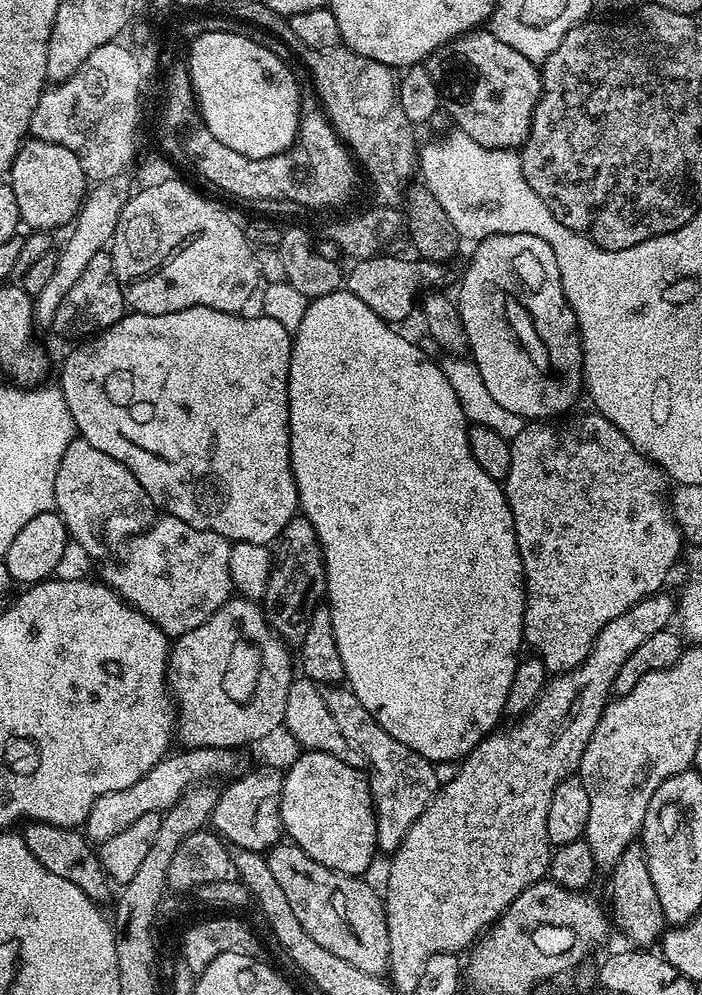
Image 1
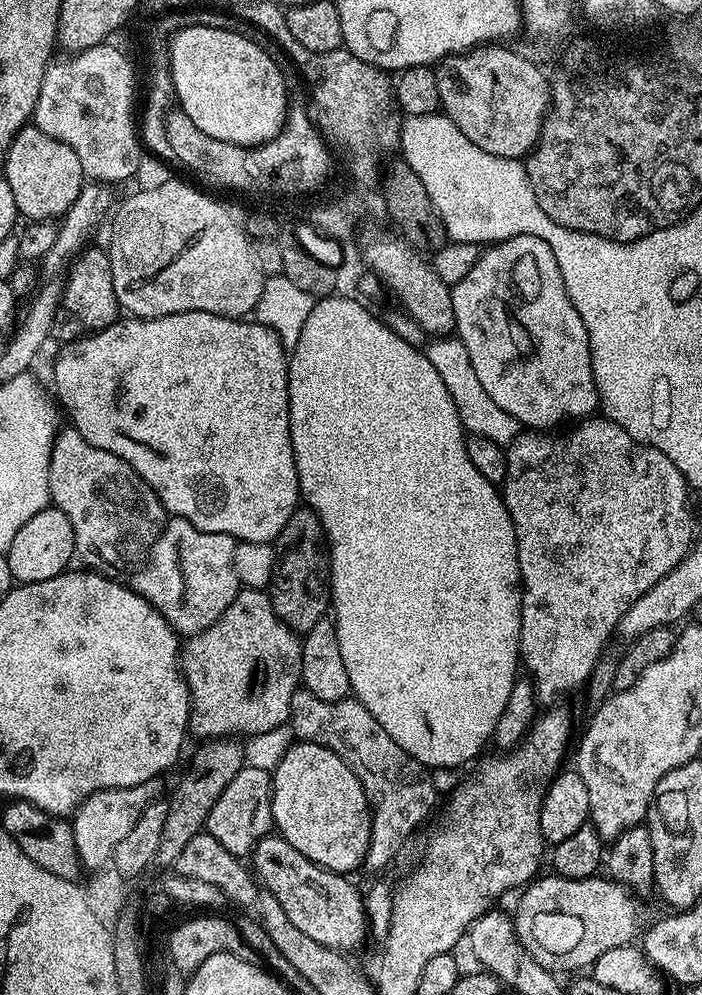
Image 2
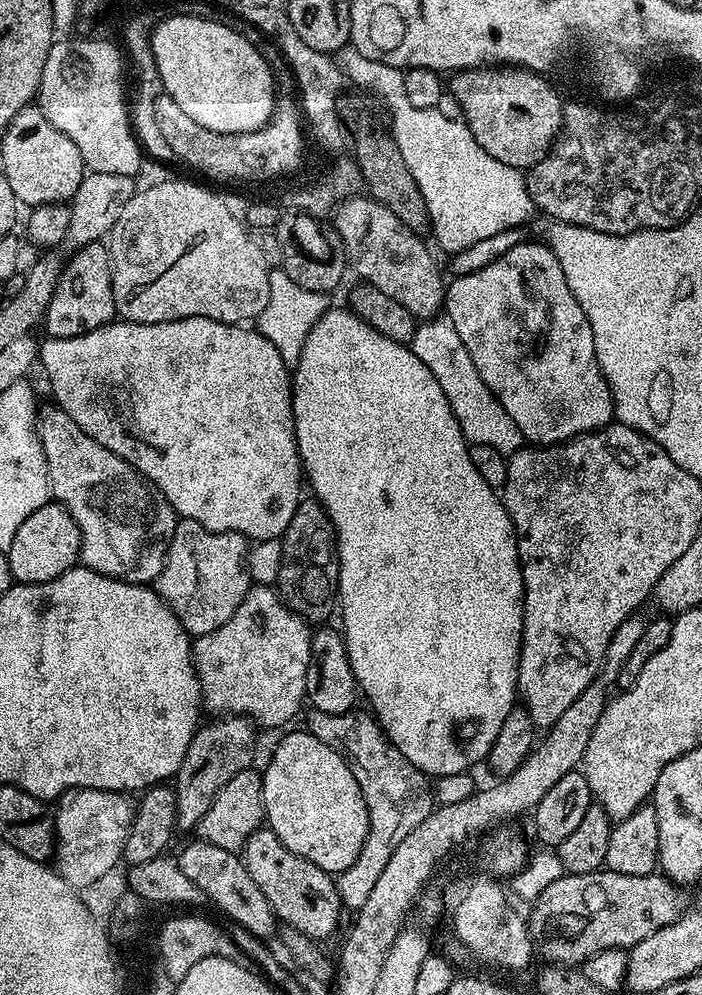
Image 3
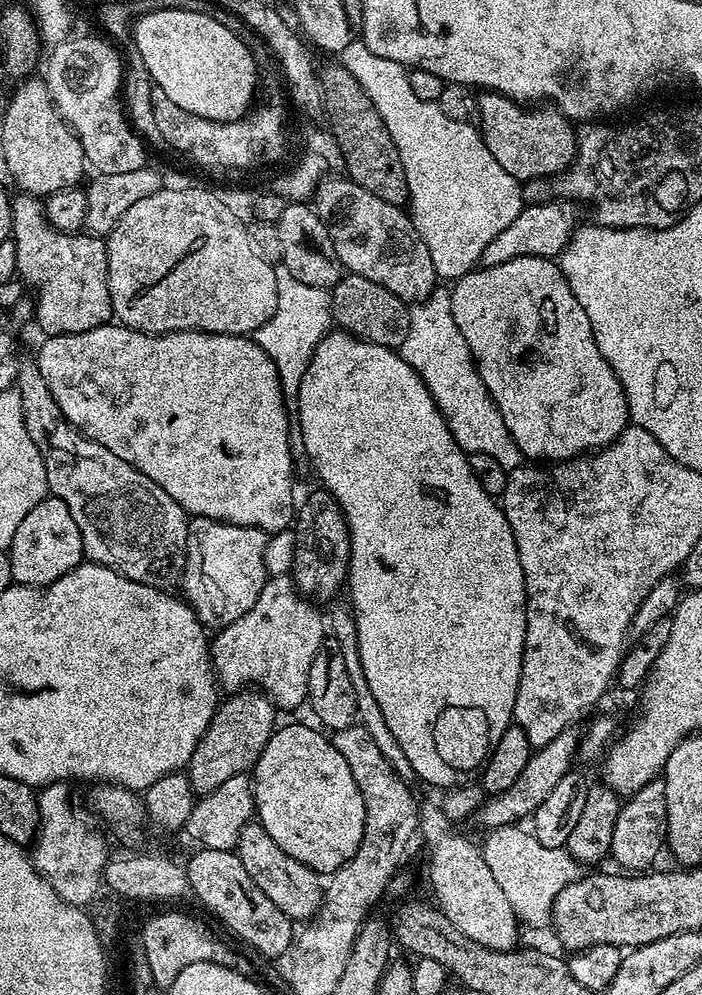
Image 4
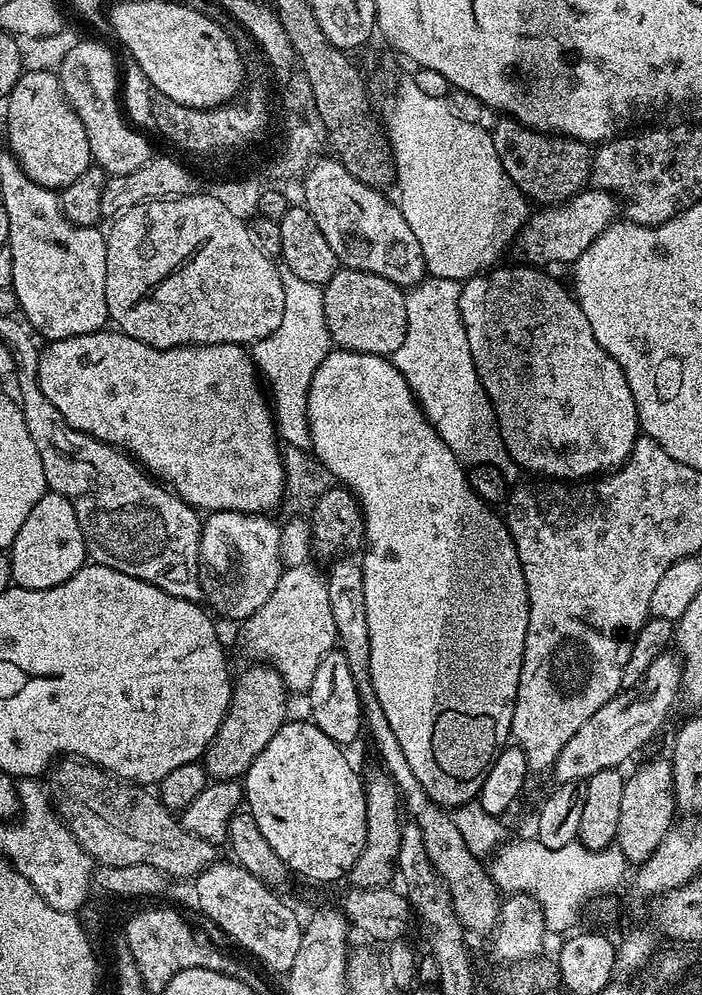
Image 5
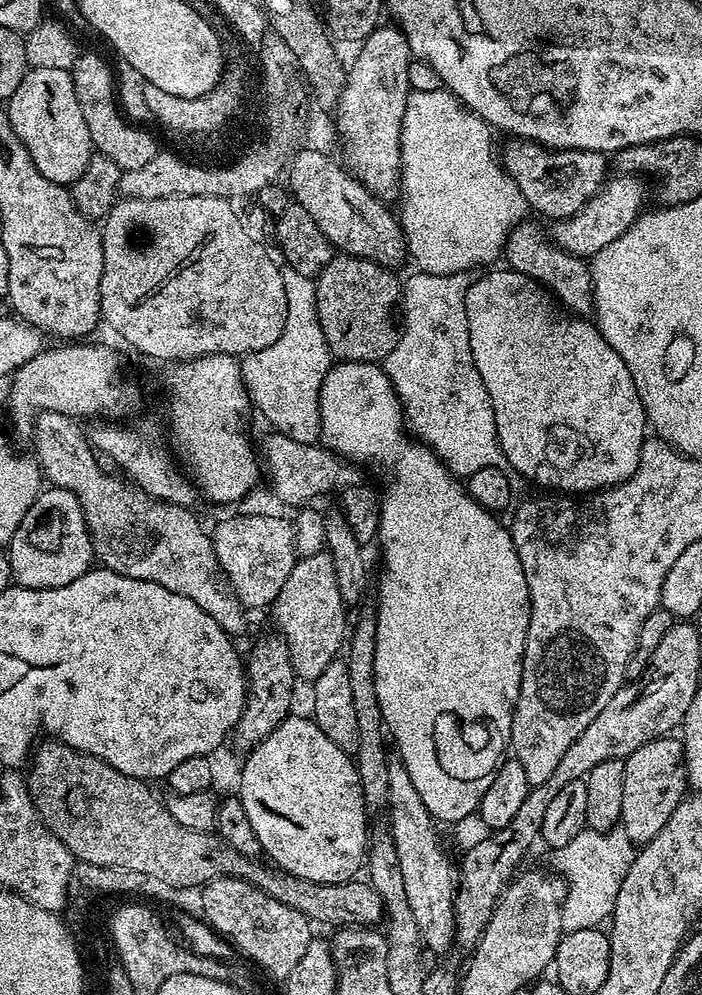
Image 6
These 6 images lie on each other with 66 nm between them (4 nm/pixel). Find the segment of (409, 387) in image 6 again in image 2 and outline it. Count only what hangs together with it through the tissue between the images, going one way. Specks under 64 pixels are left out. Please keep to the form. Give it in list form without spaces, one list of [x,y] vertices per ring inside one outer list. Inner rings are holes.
[[[436,338],[431,342],[433,344],[429,343],[426,348],[430,363],[434,366],[434,370],[438,370],[438,375],[442,377],[446,390],[450,390],[450,398],[454,398],[454,406],[458,410],[458,418],[462,422],[465,433],[468,436],[490,438],[490,442],[498,442],[501,446],[511,444],[517,436],[521,435],[522,425],[510,414],[506,414],[506,410],[502,410],[498,406],[498,402],[494,402],[494,398],[490,398],[490,394],[486,394],[482,382],[478,382],[478,374],[474,374],[474,366],[470,366],[470,354],[466,354],[466,346],[462,346],[462,342],[458,338]]]

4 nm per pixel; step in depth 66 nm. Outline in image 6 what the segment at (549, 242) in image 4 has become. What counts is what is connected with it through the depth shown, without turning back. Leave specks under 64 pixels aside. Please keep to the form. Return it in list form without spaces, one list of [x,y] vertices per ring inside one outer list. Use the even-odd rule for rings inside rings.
[[[636,174],[613,175],[603,188],[596,191],[594,198],[590,198],[586,202],[586,206],[582,206],[582,210],[578,210],[578,214],[565,220],[557,220],[551,225],[552,243],[581,258],[596,256],[598,250],[610,246],[610,242],[614,242],[614,238],[621,239],[622,234],[626,234],[626,230],[631,224],[637,223],[641,219],[642,213],[645,211],[645,209],[643,210],[643,183],[645,184],[645,181]]]

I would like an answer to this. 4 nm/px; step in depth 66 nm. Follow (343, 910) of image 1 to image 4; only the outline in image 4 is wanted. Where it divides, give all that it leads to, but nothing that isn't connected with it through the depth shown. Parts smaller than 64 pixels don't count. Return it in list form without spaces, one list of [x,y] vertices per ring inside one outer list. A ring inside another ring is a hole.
[[[258,822],[242,826],[242,834],[238,834],[238,842],[234,849],[236,856],[246,866],[246,874],[254,878],[254,886],[282,910],[292,921],[308,922],[315,913],[320,911],[320,904],[324,901],[324,889],[321,877],[310,866],[298,862],[298,858],[290,858],[266,834],[266,830]]]

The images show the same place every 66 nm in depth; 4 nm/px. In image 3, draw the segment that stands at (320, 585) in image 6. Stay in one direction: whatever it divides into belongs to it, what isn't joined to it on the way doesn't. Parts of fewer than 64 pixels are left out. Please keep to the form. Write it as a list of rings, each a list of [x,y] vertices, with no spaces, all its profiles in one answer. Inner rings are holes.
[[[267,584],[249,587],[246,598],[230,622],[218,626],[218,630],[210,630],[210,634],[202,634],[192,640],[192,665],[196,668],[202,704],[212,714],[226,716],[247,716],[261,729],[280,728],[288,724],[300,712],[308,690],[308,663],[312,660],[313,629],[308,621],[292,612],[280,599],[279,591]]]

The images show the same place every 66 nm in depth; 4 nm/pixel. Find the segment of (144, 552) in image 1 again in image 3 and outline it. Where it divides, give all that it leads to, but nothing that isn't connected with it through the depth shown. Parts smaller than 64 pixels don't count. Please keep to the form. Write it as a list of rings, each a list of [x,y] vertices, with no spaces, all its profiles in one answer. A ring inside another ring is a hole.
[[[177,519],[176,532],[164,558],[164,569],[154,587],[170,610],[174,610],[189,637],[218,630],[218,626],[230,622],[234,610],[242,606],[250,587],[246,567],[249,547],[248,537],[237,532],[211,532],[193,520]]]

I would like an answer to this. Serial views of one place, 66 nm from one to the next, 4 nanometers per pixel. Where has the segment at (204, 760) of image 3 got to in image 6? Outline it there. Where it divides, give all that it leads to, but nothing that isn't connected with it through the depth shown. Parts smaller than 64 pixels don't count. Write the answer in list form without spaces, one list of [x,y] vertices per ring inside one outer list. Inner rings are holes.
[[[279,634],[264,636],[252,649],[246,652],[246,679],[248,694],[244,709],[232,729],[231,739],[247,754],[261,744],[269,734],[293,711],[292,687],[298,684],[298,677],[290,662],[290,650],[284,637]]]

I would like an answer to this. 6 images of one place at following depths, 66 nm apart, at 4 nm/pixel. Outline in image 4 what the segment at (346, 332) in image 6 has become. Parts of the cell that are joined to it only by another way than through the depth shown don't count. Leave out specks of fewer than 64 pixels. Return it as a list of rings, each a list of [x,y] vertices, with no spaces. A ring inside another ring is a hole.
[[[344,274],[330,291],[332,294],[332,319],[337,329],[357,336],[360,340],[397,350],[402,346],[402,342],[406,342],[412,313],[409,305],[392,294],[390,290],[386,290],[384,286],[380,286],[368,278]]]

